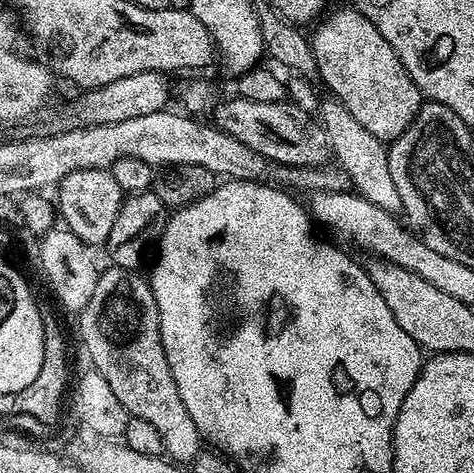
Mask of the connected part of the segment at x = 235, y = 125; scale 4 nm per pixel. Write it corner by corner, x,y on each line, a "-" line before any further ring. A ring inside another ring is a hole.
235,95
225,102
218,102
212,110
211,119
219,130
249,145
278,166
324,166
331,155
322,124
289,101
249,101

